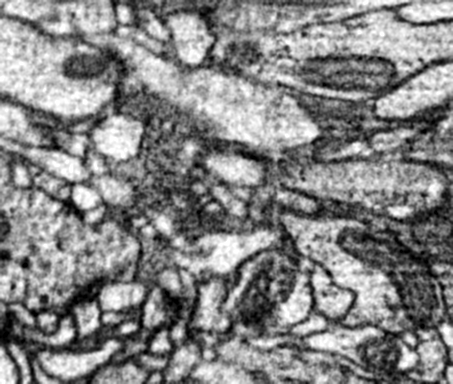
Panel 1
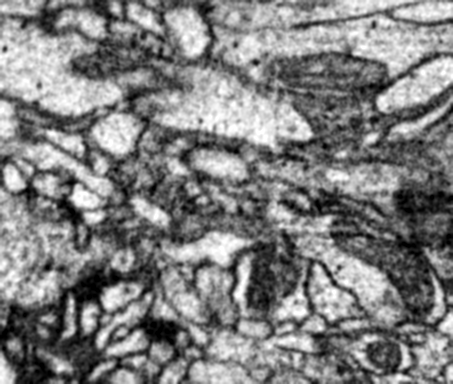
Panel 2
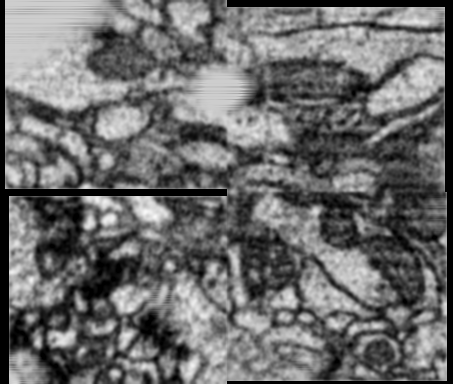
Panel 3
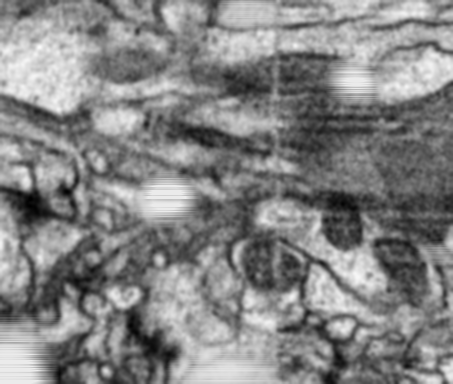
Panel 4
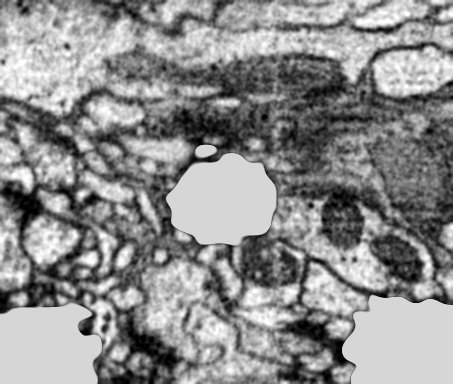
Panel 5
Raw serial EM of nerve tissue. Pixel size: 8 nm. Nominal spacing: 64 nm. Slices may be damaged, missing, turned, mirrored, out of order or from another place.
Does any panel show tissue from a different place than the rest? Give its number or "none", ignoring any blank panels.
none

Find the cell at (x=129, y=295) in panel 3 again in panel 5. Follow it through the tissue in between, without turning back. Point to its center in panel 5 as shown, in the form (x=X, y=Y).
(x=127, y=297)

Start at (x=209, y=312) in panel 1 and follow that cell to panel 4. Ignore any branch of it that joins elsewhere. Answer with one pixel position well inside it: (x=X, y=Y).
(x=223, y=286)

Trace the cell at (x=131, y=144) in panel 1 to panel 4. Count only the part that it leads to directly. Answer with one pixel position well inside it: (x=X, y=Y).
(x=110, y=122)

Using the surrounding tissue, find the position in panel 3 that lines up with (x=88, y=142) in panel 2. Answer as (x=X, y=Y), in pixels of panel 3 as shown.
(x=93, y=138)

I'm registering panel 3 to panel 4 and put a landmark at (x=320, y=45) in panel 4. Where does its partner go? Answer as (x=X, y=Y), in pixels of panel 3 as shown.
(x=311, y=52)

